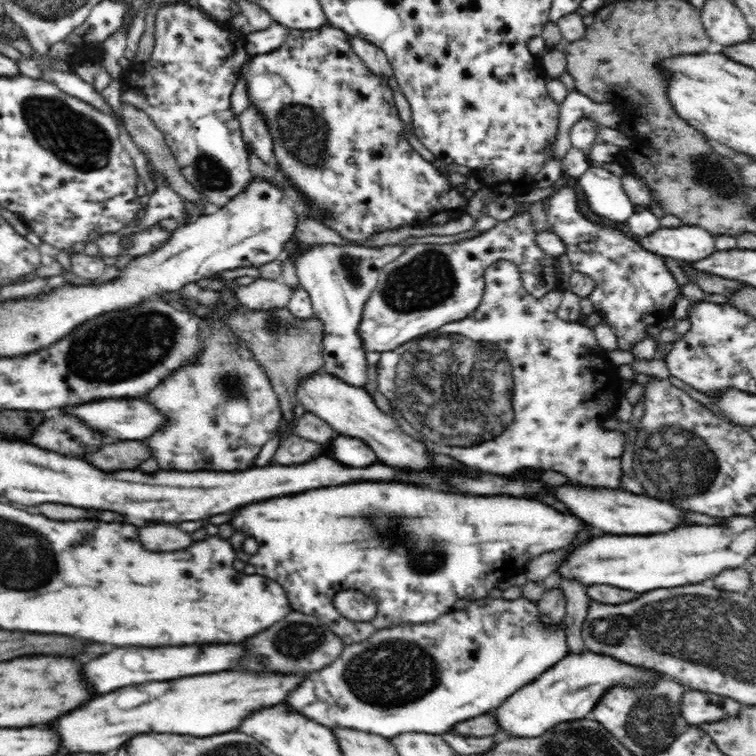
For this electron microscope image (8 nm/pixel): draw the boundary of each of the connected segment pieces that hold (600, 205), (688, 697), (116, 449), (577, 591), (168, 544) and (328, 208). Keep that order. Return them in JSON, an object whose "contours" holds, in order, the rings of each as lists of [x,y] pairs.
{"contours":[[[[590,165],[578,178],[584,198],[590,211],[599,217],[608,219],[608,222],[626,222],[635,214],[635,206],[622,189],[621,177],[602,167]]],[[[690,690],[682,696],[682,716],[687,724],[704,724],[736,716],[742,703],[712,692]]],[[[122,440],[122,442],[114,442],[114,444],[104,444],[98,452],[86,454],[84,460],[88,460],[92,466],[96,466],[104,472],[132,470],[132,468],[138,468],[144,458],[152,457],[152,454],[148,452],[149,448],[142,442]]],[[[570,579],[562,580],[565,596],[564,629],[569,653],[580,654],[587,650],[583,636],[581,635],[590,598],[584,585]]],[[[156,524],[147,527],[138,527],[138,535],[142,547],[156,552],[180,550],[192,546],[194,540],[187,532],[183,532],[177,524]]],[[[326,24],[314,30],[292,29],[286,37],[284,44],[276,50],[257,55],[249,55],[244,64],[239,68],[239,80],[244,81],[248,89],[248,99],[253,108],[264,113],[265,120],[271,131],[274,141],[274,154],[276,157],[277,168],[282,176],[287,178],[300,194],[304,194],[309,200],[312,211],[322,213],[321,222],[328,228],[332,228],[348,242],[364,242],[378,232],[384,230],[394,230],[400,226],[438,226],[446,224],[452,220],[458,220],[467,214],[468,194],[459,192],[450,180],[437,170],[432,163],[422,158],[410,146],[404,135],[404,122],[400,119],[398,108],[394,101],[394,90],[388,85],[388,77],[382,77],[369,71],[364,61],[354,52],[348,40],[348,35],[339,28]]]]}

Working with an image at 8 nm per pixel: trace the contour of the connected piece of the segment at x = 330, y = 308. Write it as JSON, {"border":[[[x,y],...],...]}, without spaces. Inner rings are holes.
{"border":[[[400,243],[380,248],[322,244],[304,250],[298,248],[291,254],[299,286],[310,295],[314,315],[323,324],[323,372],[356,388],[365,388],[368,382],[367,350],[358,332],[364,306],[376,289],[380,270],[396,260],[406,248]]]}

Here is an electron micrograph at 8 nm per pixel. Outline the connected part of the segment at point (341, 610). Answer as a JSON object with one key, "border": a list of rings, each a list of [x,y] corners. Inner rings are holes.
{"border":[[[356,590],[338,592],[333,602],[338,615],[353,622],[371,622],[377,616],[374,599]]]}

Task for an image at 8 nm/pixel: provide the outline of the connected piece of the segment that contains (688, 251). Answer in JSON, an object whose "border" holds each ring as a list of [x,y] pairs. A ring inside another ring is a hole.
{"border":[[[683,225],[679,227],[660,227],[648,236],[637,240],[642,248],[666,258],[694,262],[716,251],[716,239],[704,228]]]}

